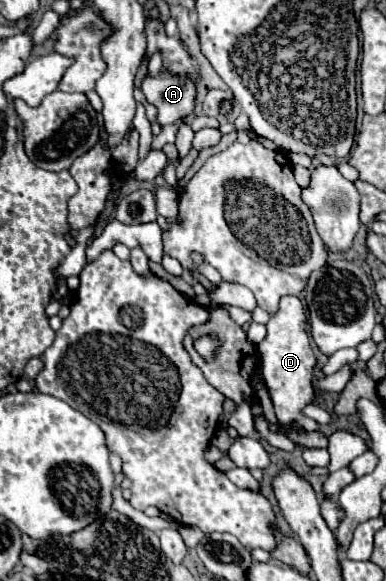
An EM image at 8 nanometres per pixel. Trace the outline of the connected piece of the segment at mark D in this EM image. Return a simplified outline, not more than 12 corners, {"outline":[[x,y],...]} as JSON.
{"outline":[[281,298],[257,346],[277,420],[307,432],[315,402],[301,300]]}

